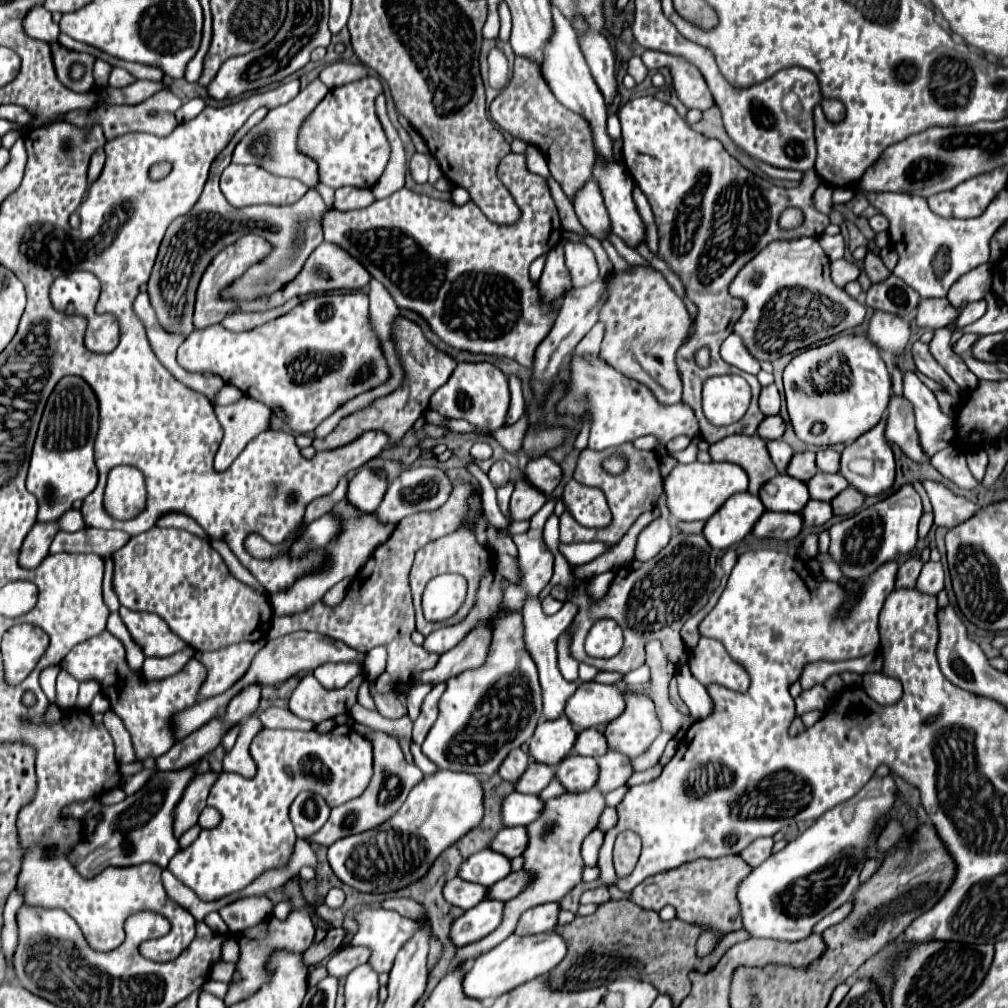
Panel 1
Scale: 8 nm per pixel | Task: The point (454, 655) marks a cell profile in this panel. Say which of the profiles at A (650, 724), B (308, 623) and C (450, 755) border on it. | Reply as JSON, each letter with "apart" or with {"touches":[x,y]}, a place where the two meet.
{"A":"apart","B":{"touches":[425,669]},"C":{"touches":[463,637]}}

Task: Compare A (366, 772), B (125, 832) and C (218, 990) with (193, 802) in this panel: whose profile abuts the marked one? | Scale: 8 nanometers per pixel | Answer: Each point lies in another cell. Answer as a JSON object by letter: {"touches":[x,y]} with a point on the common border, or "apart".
{"A":{"touches":[211,787]},"B":{"touches":[178,805]},"C":"apart"}

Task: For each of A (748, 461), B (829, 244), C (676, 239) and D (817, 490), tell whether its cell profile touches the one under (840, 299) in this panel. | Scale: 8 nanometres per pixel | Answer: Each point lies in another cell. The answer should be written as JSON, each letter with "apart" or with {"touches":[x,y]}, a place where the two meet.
{"A":"apart","B":{"touches":[823,250]},"C":{"touches":[735,277]},"D":"apart"}

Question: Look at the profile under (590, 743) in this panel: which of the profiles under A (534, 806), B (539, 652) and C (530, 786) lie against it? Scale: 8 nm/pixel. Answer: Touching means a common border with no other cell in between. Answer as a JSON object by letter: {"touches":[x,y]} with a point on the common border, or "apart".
{"A":"apart","B":"apart","C":"apart"}

